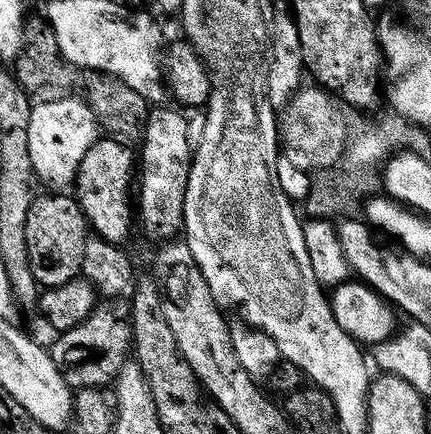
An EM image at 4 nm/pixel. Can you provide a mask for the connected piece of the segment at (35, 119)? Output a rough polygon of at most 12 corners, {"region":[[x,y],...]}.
{"region":[[84,98],[32,104],[29,158],[65,187],[101,126]]}

